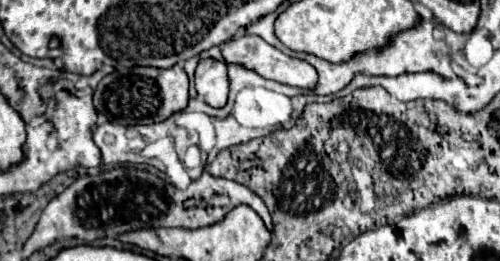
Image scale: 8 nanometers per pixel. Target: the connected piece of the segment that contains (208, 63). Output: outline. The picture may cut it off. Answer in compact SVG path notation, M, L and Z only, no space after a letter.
M204 58L196 66L194 86L198 96L214 108L226 104L228 98L228 74L226 64L214 58Z

